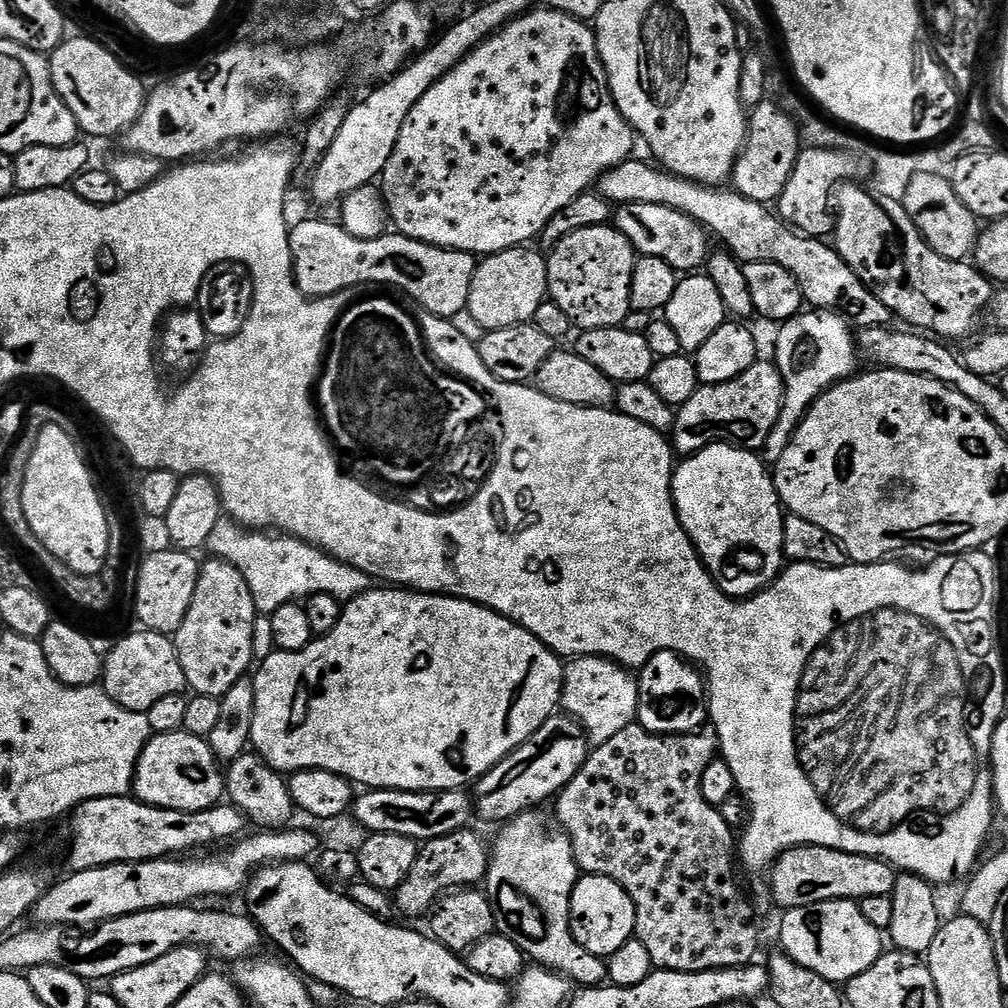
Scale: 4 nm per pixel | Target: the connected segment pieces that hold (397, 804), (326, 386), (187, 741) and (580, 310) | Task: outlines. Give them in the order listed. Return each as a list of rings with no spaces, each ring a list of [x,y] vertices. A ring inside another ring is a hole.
[[[396,788],[364,790],[355,797],[350,815],[372,834],[402,834],[417,842],[463,832],[474,820],[474,800],[467,791],[399,792]],[[468,795],[468,796],[467,796]]]
[[[363,300],[347,308],[332,330],[314,389],[318,415],[331,443],[341,453],[361,456],[382,479],[389,480],[396,488],[412,488],[420,484],[416,476],[428,468],[428,460],[448,444],[448,436],[452,436],[464,420],[486,412],[485,397],[479,388],[449,374],[432,359],[411,311],[399,308],[392,300]]]
[[[186,731],[157,732],[136,763],[135,799],[166,810],[197,812],[214,808],[226,796],[226,772],[207,739]]]
[[[615,226],[574,230],[547,253],[548,296],[580,330],[618,328],[632,311],[630,286],[638,253]]]

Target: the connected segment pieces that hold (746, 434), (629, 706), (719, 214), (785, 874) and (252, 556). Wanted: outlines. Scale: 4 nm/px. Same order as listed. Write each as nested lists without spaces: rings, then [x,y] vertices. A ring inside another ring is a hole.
[[[757,359],[750,370],[738,374],[730,382],[706,384],[676,408],[676,421],[670,433],[670,443],[681,457],[693,456],[707,444],[727,442],[749,450],[763,449],[774,422],[784,405],[782,374],[771,359]]]
[[[577,656],[564,670],[562,708],[579,720],[593,745],[605,744],[637,719],[640,685],[629,669],[603,656]]]
[[[633,158],[626,161],[625,164],[619,164],[617,168],[611,168],[605,176],[600,177],[598,191],[605,200],[616,206],[621,204],[657,204],[658,206],[666,206],[670,210],[678,210],[682,214],[694,218],[702,227],[707,228],[713,237],[720,236],[721,242],[724,243],[721,245],[740,262],[744,264],[774,262],[778,266],[790,270],[790,274],[794,274],[794,278],[800,283],[800,288],[804,291],[805,301],[813,309],[840,310],[843,309],[843,304],[848,304],[847,319],[857,329],[883,328],[893,323],[892,311],[886,306],[882,306],[880,299],[861,282],[854,270],[850,270],[850,266],[840,257],[839,252],[831,243],[815,236],[805,236],[803,232],[785,224],[769,205],[750,202],[750,198],[738,194],[731,187],[695,184],[693,180],[675,176],[672,172],[661,170],[656,166],[651,168],[650,165],[643,164],[639,158]]]
[[[803,844],[800,848],[782,853],[772,865],[770,875],[772,896],[781,904],[781,909],[787,910],[831,900],[859,902],[866,898],[891,896],[898,872],[887,860],[879,860],[876,856],[850,854],[833,848]]]
[[[222,518],[217,522],[206,548],[207,551],[212,551],[209,553],[215,559],[230,562],[246,578],[246,584],[250,586],[250,594],[254,598],[254,606],[260,614],[271,614],[274,610],[278,610],[278,606],[303,602],[314,594],[330,594],[342,602],[347,602],[367,592],[374,584],[373,577],[367,576],[362,570],[346,562],[335,560],[329,552],[324,552],[321,548],[306,543],[305,540],[298,540],[291,534],[269,534],[264,530],[245,528],[243,524],[237,524],[231,518]]]

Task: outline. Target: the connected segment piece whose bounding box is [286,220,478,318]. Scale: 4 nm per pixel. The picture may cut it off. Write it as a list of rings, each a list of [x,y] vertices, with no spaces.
[[[304,220],[301,224],[293,223],[290,228],[290,235],[286,240],[286,248],[290,253],[290,259],[292,261],[292,273],[296,276],[296,285],[298,290],[303,296],[309,298],[319,298],[321,296],[333,296],[338,294],[342,290],[347,288],[359,289],[360,284],[389,284],[392,288],[401,288],[408,296],[413,296],[417,301],[415,302],[419,307],[430,310],[434,314],[443,316],[445,318],[451,318],[458,315],[458,313],[465,311],[468,306],[468,299],[470,298],[470,286],[474,282],[474,274],[476,273],[476,265],[478,263],[477,257],[473,256],[470,252],[455,252],[453,248],[436,248],[433,244],[423,244],[417,240],[412,240],[408,236],[402,236],[399,234],[385,234],[378,238],[354,238],[354,234],[350,234],[344,228],[343,223],[335,222],[331,224],[328,220]]]

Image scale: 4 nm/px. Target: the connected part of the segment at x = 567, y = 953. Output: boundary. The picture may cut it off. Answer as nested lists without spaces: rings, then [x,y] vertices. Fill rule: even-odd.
[[[533,810],[531,812],[523,812],[521,816],[515,816],[513,820],[507,821],[503,825],[504,828],[500,832],[500,837],[496,840],[496,848],[494,844],[494,851],[490,856],[490,865],[488,869],[488,875],[486,877],[486,884],[489,889],[496,888],[496,896],[494,892],[494,907],[496,910],[496,927],[499,935],[510,938],[514,942],[518,942],[518,946],[524,951],[525,957],[529,961],[535,962],[539,967],[546,968],[550,972],[559,972],[565,980],[571,982],[576,986],[600,986],[608,980],[608,966],[607,963],[601,957],[590,954],[590,950],[586,950],[582,946],[578,946],[578,942],[574,938],[572,933],[572,927],[570,926],[570,898],[572,897],[572,891],[576,885],[576,881],[580,879],[582,873],[579,868],[576,867],[576,858],[574,855],[574,845],[571,836],[567,832],[561,830],[559,827],[551,828],[548,825],[548,820],[543,816],[543,811]]]

